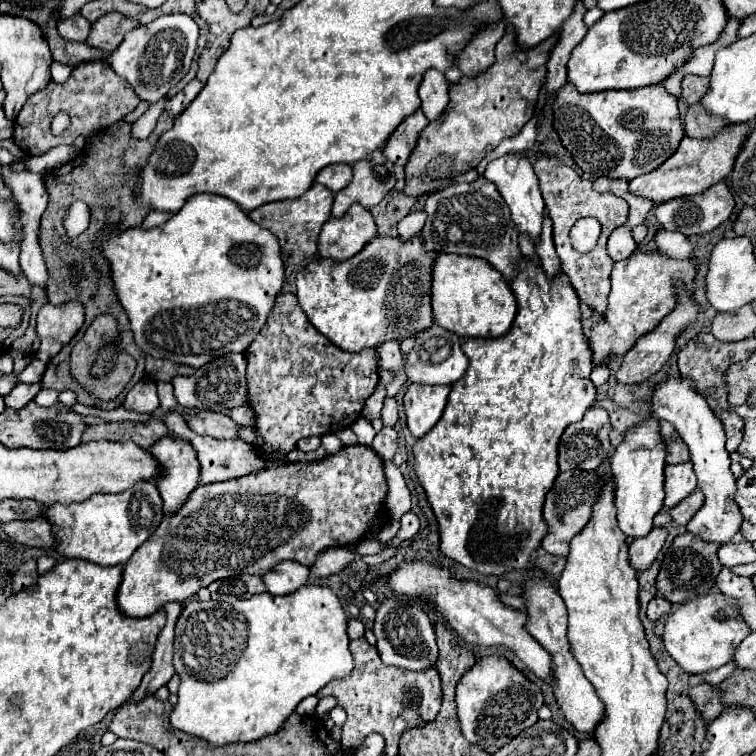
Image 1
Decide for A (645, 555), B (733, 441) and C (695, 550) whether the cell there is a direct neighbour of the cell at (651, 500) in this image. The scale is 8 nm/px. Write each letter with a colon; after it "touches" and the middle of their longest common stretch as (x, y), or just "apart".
A: touches (645, 535)
B: apart
C: apart

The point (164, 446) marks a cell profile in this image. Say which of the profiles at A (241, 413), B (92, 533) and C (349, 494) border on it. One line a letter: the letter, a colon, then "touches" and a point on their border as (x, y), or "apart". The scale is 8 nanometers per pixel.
A: apart
B: touches (161, 498)
C: touches (184, 502)

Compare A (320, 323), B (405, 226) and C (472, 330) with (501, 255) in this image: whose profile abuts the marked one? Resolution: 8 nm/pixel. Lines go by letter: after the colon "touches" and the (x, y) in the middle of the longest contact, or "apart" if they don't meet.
A: touches (425, 247)
B: touches (424, 222)
C: touches (479, 258)

